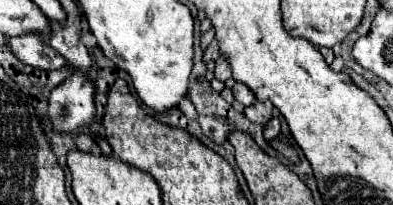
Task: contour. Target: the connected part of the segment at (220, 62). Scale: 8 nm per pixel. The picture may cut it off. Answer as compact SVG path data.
M221 55L221 57L217 59L215 77L217 77L217 79L221 79L221 81L227 81L227 79L231 77L231 65L229 65L229 61L227 61L227 57L225 57L225 55Z

